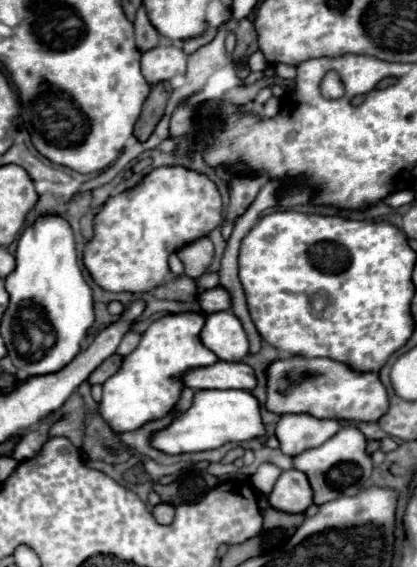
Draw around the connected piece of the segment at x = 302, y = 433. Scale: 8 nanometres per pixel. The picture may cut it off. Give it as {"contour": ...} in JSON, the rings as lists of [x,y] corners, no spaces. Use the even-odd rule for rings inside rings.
{"contour":[[[284,414],[276,426],[282,452],[294,456],[308,448],[316,448],[340,430],[338,420],[320,420],[310,414]]]}

